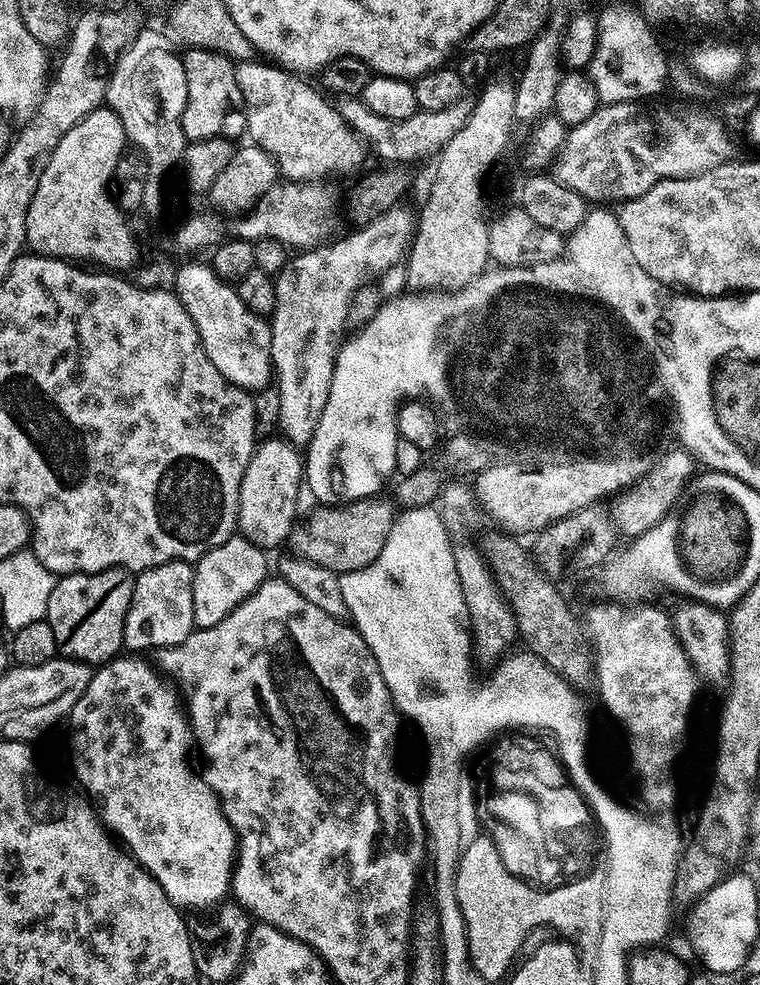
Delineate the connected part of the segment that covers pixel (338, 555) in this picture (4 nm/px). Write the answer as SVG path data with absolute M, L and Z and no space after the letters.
M380 498L353 500L350 504L316 506L308 517L293 524L286 544L295 555L306 558L338 574L362 570L382 554L382 546L392 529L393 505Z

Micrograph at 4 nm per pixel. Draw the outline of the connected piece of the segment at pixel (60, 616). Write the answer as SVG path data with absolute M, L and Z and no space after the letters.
M127 568L74 572L59 577L50 594L48 615L61 657L99 666L116 659L124 648L124 623L136 581Z

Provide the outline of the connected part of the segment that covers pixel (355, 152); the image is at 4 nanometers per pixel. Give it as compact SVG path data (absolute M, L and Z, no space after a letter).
M253 58L236 64L238 86L244 99L246 114L246 136L251 143L266 150L276 159L279 175L288 182L320 182L324 176L332 176L335 172L352 172L364 164L366 145L355 130L341 118L339 111L332 108L307 84L307 79L293 74L271 62L261 62Z

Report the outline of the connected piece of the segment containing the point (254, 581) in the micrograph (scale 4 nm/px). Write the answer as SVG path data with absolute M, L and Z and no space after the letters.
M234 534L222 546L214 546L205 556L195 561L194 574L194 625L196 628L209 628L222 618L229 616L250 594L254 594L260 584L269 579L268 560L265 549L259 548L246 537Z

